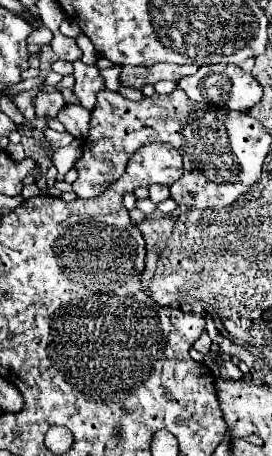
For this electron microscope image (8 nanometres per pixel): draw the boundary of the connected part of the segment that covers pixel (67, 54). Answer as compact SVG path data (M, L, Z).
M59 30L53 32L53 42L51 42L51 48L53 52L57 54L59 60L67 60L67 62L75 62L83 56L81 48L77 46L77 42L73 38L67 38L63 36Z

